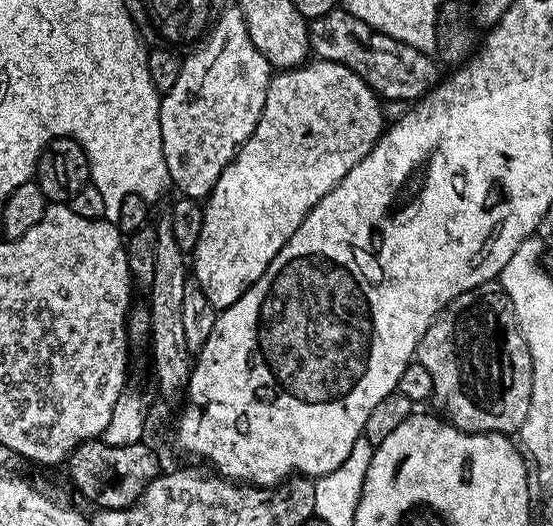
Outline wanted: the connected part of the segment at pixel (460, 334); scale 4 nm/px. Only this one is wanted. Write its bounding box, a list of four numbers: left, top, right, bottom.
[416,285,532,436]

